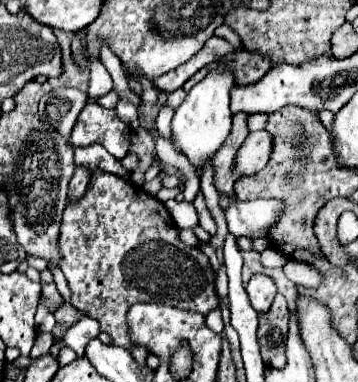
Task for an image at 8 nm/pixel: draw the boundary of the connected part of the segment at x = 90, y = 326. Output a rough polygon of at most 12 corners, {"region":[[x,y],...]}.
{"region":[[88,316],[73,324],[63,341],[77,357],[100,334],[100,324]]}

